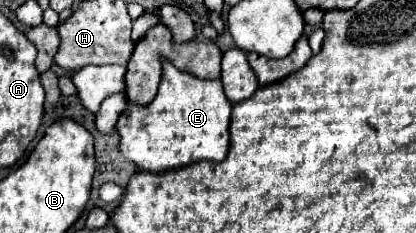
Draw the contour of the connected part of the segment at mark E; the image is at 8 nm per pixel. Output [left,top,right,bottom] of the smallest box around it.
[116,58,232,172]

